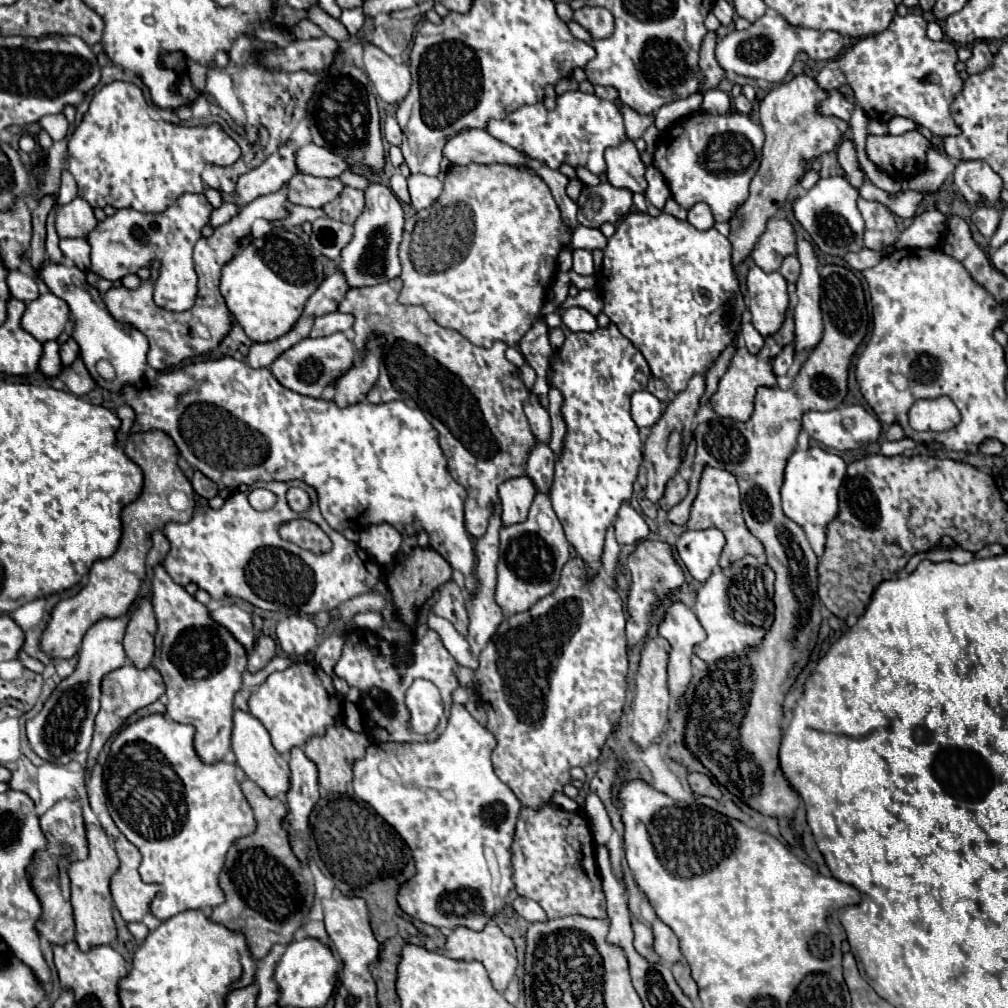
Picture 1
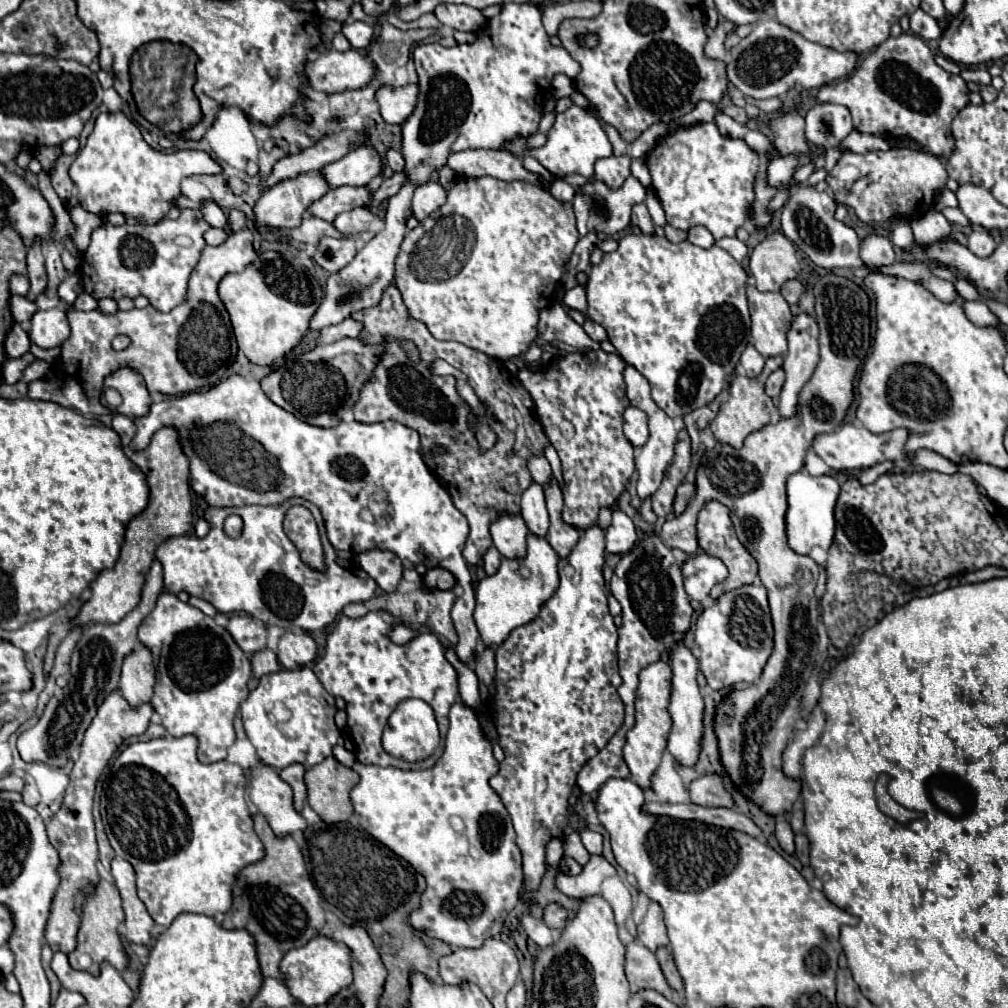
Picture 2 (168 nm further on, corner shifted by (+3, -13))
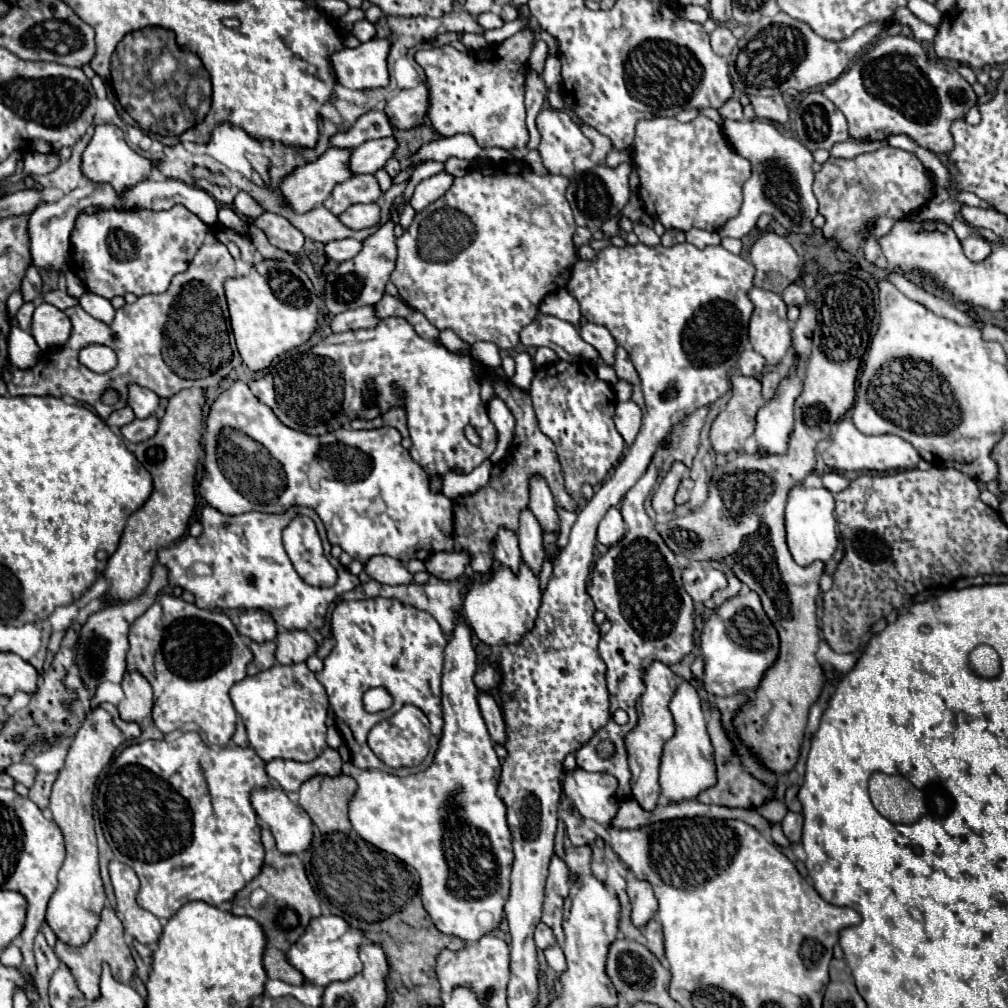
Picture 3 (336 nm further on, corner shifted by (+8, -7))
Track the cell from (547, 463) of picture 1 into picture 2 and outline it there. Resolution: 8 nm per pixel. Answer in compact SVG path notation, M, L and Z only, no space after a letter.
M533 482L525 492L523 492L523 500L521 500L521 514L527 522L529 532L545 536L549 530L549 514L547 514L547 506L545 506L545 490L543 486L537 486L537 482Z

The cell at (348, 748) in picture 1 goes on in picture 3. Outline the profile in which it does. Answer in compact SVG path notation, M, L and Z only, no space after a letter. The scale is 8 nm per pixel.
M314 776L300 788L300 808L308 812L320 832L350 832L348 802L356 792L350 776Z

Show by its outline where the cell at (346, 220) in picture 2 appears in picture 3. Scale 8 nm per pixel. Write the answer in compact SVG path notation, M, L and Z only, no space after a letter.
M354 204L346 212L342 212L338 218L342 220L342 224L354 230L372 228L380 222L380 206L378 204Z

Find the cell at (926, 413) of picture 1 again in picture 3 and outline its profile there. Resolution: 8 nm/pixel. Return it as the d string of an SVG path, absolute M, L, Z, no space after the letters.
M840 420L832 434L830 448L822 454L824 462L838 472L848 470L870 470L870 472L892 472L892 470L910 470L920 462L920 454L916 450L906 450L906 442L898 436L866 436L862 434L852 420Z

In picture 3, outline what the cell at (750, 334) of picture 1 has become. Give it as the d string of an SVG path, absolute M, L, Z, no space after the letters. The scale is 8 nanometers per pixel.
M746 348L738 360L738 368L740 368L742 376L760 378L766 372L766 360L752 348Z

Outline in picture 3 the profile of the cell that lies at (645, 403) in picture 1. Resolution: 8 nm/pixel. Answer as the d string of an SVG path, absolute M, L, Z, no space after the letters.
M628 400L628 402L620 402L616 406L616 416L614 416L614 424L616 430L620 432L620 436L624 438L626 446L632 444L632 440L636 438L640 424L642 424L642 410L636 402Z

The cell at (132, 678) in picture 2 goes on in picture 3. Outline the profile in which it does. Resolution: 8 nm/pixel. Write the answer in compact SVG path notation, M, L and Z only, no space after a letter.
M138 672L126 674L122 680L122 688L126 698L120 702L120 718L124 722L136 722L142 724L146 716L152 712L152 688L144 676Z

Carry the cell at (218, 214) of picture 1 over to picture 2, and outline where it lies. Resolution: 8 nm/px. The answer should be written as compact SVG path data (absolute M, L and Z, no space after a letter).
M231 210L229 212L229 218L227 218L227 232L237 232L237 230L243 230L247 226L247 218L243 212L239 210Z

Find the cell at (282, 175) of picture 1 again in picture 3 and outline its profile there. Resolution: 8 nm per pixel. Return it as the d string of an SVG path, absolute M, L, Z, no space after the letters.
M376 110L376 112L366 112L364 116L360 116L356 120L356 124L346 130L346 132L338 132L330 144L336 148L358 148L360 144L374 140L374 138L384 138L384 136L392 136L392 124L386 116L384 110Z

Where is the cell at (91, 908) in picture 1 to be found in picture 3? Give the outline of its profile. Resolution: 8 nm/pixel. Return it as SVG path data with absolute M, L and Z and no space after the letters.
M104 908L102 910L102 916L100 916L100 924L92 936L92 940L86 944L86 946L69 946L60 940L56 941L54 952L56 956L72 970L76 982L78 982L78 988L82 990L82 994L86 996L86 1000L96 1000L100 996L100 990L98 990L98 984L100 984L100 970L102 970L102 964L106 962L112 970L112 976L124 984L130 982L130 978L134 976L136 972L136 964L134 964L134 958L130 954L130 948L126 946L124 942L124 928L122 928L122 922L116 918L114 910L112 908Z

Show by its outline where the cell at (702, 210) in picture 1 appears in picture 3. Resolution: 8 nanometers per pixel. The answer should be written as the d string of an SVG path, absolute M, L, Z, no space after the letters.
M692 228L686 232L686 242L694 244L696 248L706 248L710 244L720 244L720 236L718 232L706 232L706 230Z

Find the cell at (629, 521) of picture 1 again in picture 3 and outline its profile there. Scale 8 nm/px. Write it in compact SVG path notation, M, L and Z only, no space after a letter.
M610 508L606 512L606 516L600 520L598 524L598 542L606 544L606 546L612 546L616 544L626 532L626 526L624 526L624 520L622 520L622 514L618 508Z

